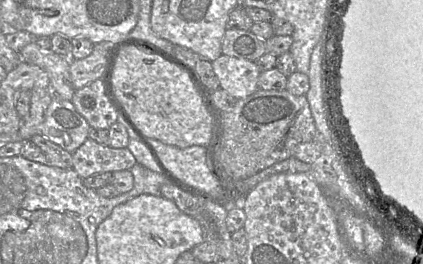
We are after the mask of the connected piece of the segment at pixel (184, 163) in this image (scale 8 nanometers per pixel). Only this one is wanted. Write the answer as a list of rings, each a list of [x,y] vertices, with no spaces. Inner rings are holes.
[[[152,138],[150,143],[156,150],[164,169],[202,190],[211,193],[218,191],[218,182],[206,164],[204,146],[179,148]]]

